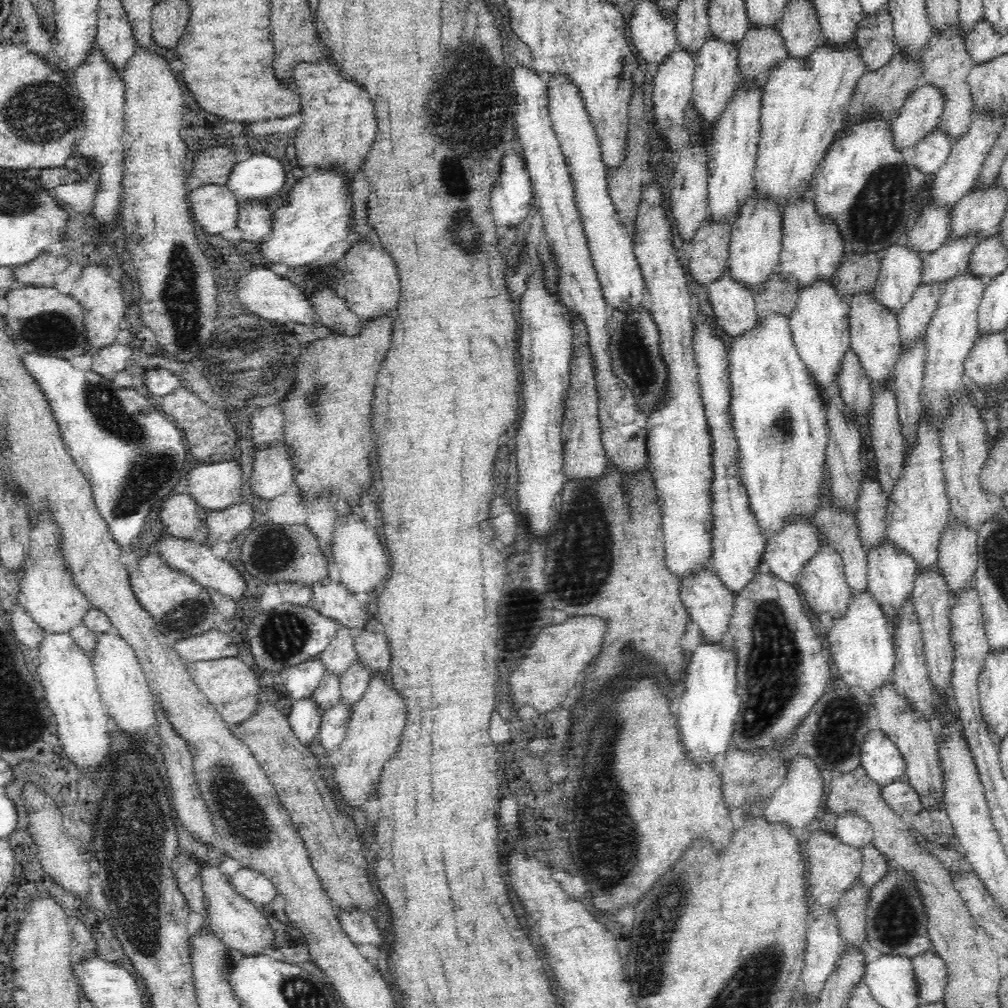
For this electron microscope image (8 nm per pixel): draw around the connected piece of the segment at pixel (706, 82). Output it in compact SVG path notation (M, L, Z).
M709 34L704 44L695 56L695 74L693 78L694 105L702 115L702 121L708 131L713 122L719 117L720 111L725 107L729 94L737 84L737 71L739 70L739 45L734 41L726 41L724 37Z

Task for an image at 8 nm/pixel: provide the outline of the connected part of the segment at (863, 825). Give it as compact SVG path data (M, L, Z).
M856 809L842 811L835 820L833 830L844 843L848 845L860 845L860 848L873 840L874 827L870 821L866 821L862 815L856 813Z

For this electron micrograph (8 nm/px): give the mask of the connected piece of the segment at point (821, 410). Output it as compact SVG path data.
M768 311L763 317L756 320L753 327L731 338L729 353L730 379L732 379L732 382L730 382L730 385L732 385L732 390L730 390L732 396L731 410L733 413L733 424L735 424L738 445L740 445L740 450L738 451L740 451L741 470L743 470L741 476L744 482L742 483L744 483L746 489L748 489L750 507L754 509L756 519L758 519L758 523L760 523L760 527L763 529L763 534L765 534L767 538L759 568L764 571L772 571L772 573L778 575L780 579L795 584L798 582L800 572L804 568L804 563L821 545L819 531L817 530L817 526L813 523L813 512L820 500L819 486L827 476L825 448L828 441L828 426L825 402L821 396L820 387L818 387L818 383L816 383L816 379L814 379L816 375L808 369L808 365L802 361L802 357L800 357L800 353L798 353L798 349L796 349L796 343L794 343L794 339L792 338L790 319L786 313L782 313L782 311Z

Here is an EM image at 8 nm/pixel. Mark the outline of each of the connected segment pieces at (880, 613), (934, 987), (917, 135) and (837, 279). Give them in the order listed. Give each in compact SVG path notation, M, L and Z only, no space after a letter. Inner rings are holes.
M869 587L850 594L847 607L841 615L833 618L832 628L827 633L826 638L830 644L831 656L842 680L849 687L861 687L870 698L870 704L872 704L871 692L873 688L884 684L884 682L893 682L895 652L892 635L884 607Z
M931 949L912 959L921 1002L942 1000L948 977L947 964L942 956Z
M921 81L908 95L898 116L890 120L898 149L915 146L939 122L946 108L944 89Z
M876 251L845 252L833 272L834 284L849 302L856 291L873 290L880 263L880 253Z

